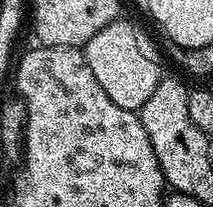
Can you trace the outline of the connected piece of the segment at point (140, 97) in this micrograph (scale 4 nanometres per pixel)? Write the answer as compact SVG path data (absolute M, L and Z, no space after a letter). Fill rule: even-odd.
M117 18L110 21L90 42L83 46L86 66L98 78L98 86L106 90L110 102L118 102L126 110L136 112L154 94L154 89L158 86L162 69L160 60L156 57L156 48L125 18Z

